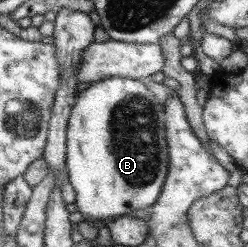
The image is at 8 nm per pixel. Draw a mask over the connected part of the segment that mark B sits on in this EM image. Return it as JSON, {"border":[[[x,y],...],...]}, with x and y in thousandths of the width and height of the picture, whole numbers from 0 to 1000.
{"border":[[[500,308],[371,332],[323,372],[270,502],[266,676],[274,733],[306,769],[298,822],[315,854],[351,874],[335,895],[387,919],[387,895],[403,887],[468,887],[540,846],[605,850],[641,814],[685,684],[665,441],[593,344]]]}

